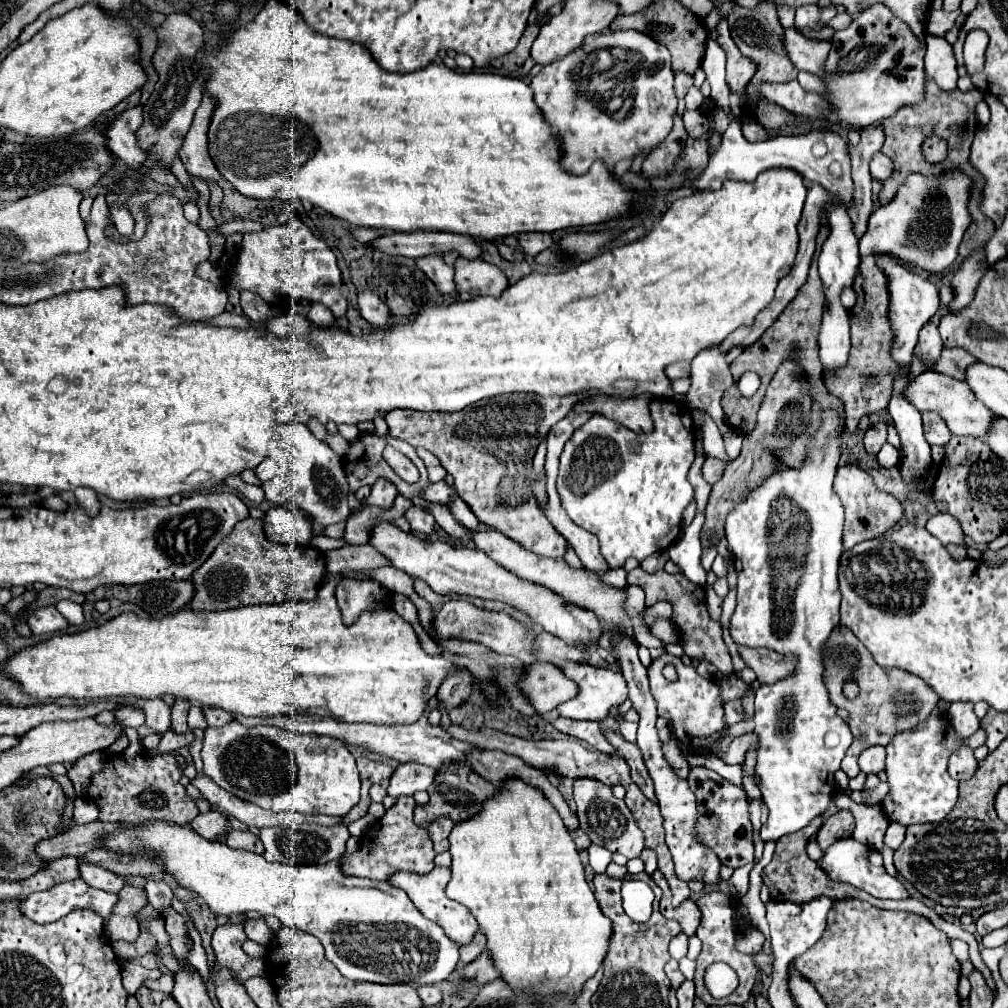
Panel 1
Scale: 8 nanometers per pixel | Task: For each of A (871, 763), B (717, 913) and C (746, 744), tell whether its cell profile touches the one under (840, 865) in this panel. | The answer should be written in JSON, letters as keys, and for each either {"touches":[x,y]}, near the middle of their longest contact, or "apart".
{"A":"apart","B":"apart","C":"apart"}

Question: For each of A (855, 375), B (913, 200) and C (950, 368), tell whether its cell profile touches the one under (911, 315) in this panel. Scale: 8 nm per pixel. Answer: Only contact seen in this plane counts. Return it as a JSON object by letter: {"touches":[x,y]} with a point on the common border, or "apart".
{"A":{"touches":[887,310]},"B":{"touches":[900,263]},"C":"apart"}

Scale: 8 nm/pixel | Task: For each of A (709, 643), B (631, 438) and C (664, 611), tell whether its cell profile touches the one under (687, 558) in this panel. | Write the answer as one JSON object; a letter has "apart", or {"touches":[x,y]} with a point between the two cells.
{"A":{"touches":[690,580]},"B":{"touches":[677,537]},"C":"apart"}

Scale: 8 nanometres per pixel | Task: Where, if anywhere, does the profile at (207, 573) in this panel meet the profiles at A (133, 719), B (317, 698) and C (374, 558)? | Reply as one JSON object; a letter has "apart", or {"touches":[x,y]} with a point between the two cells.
{"A":"apart","B":{"touches":[256,604]},"C":{"touches":[324,562]}}

